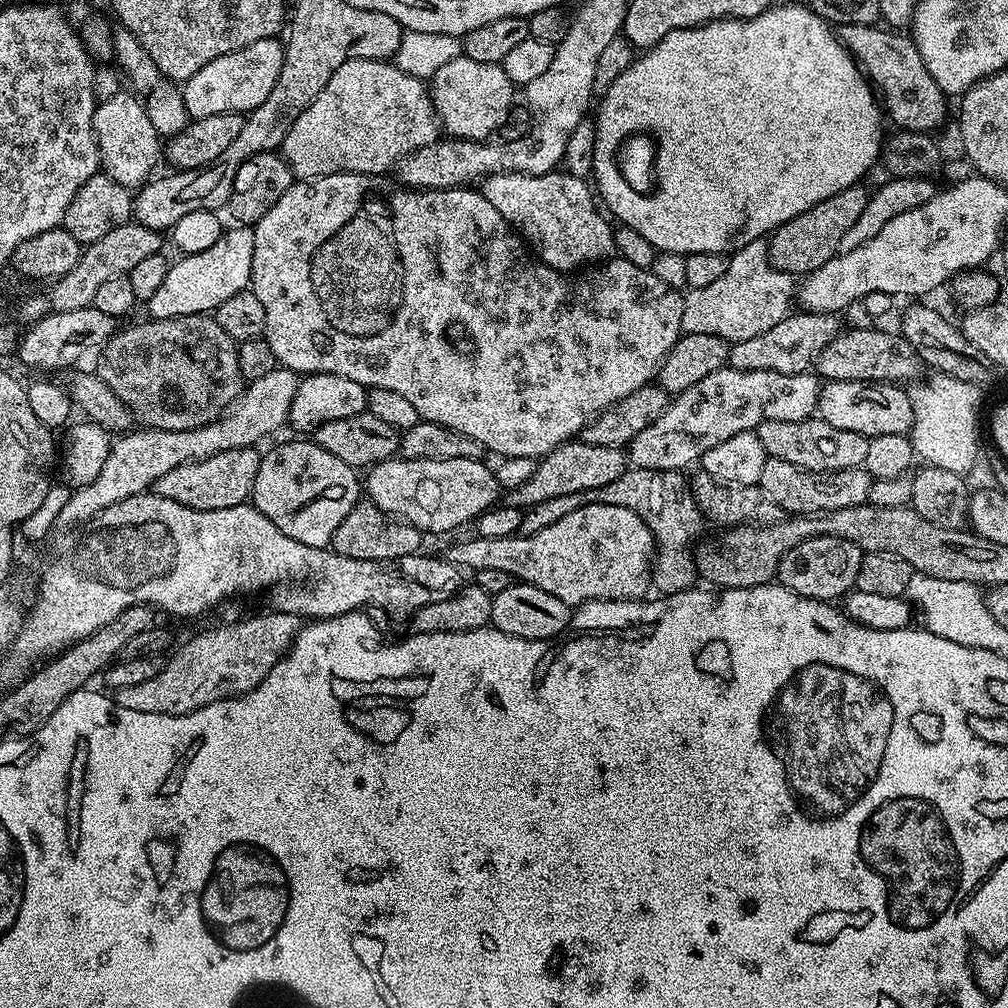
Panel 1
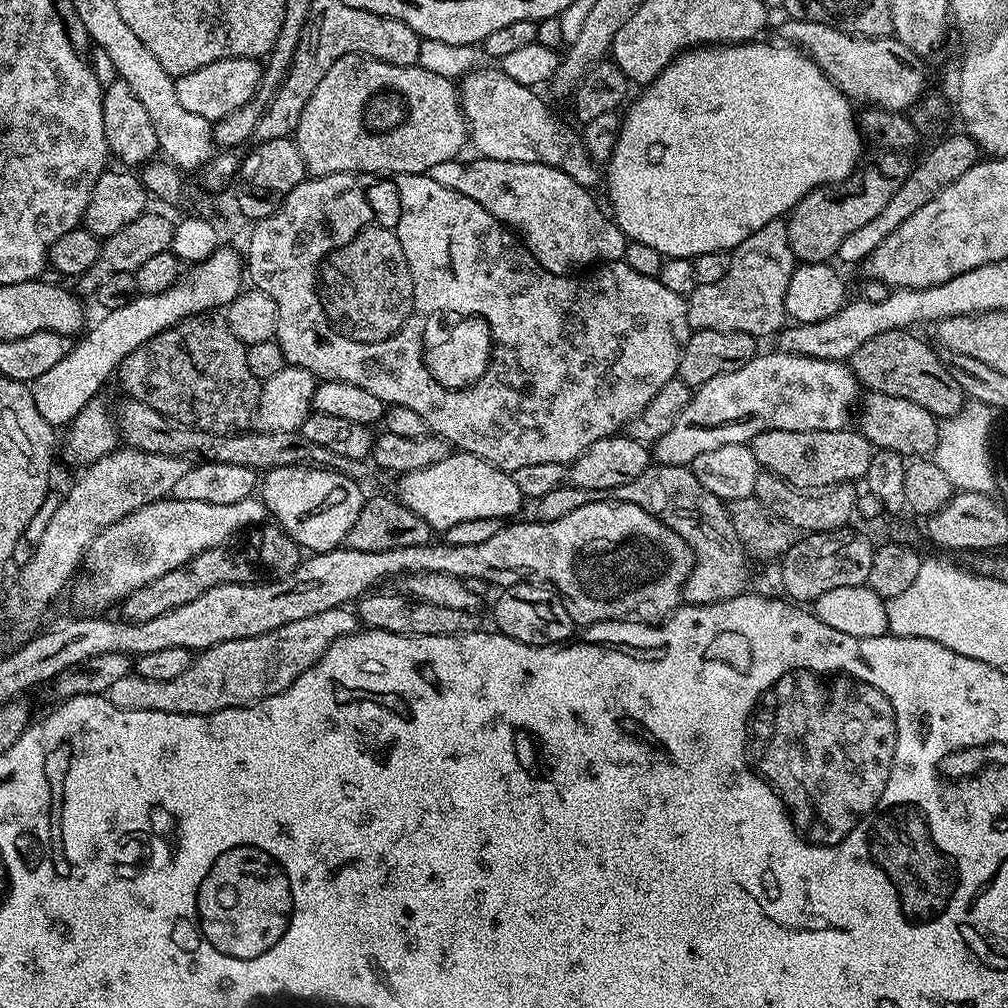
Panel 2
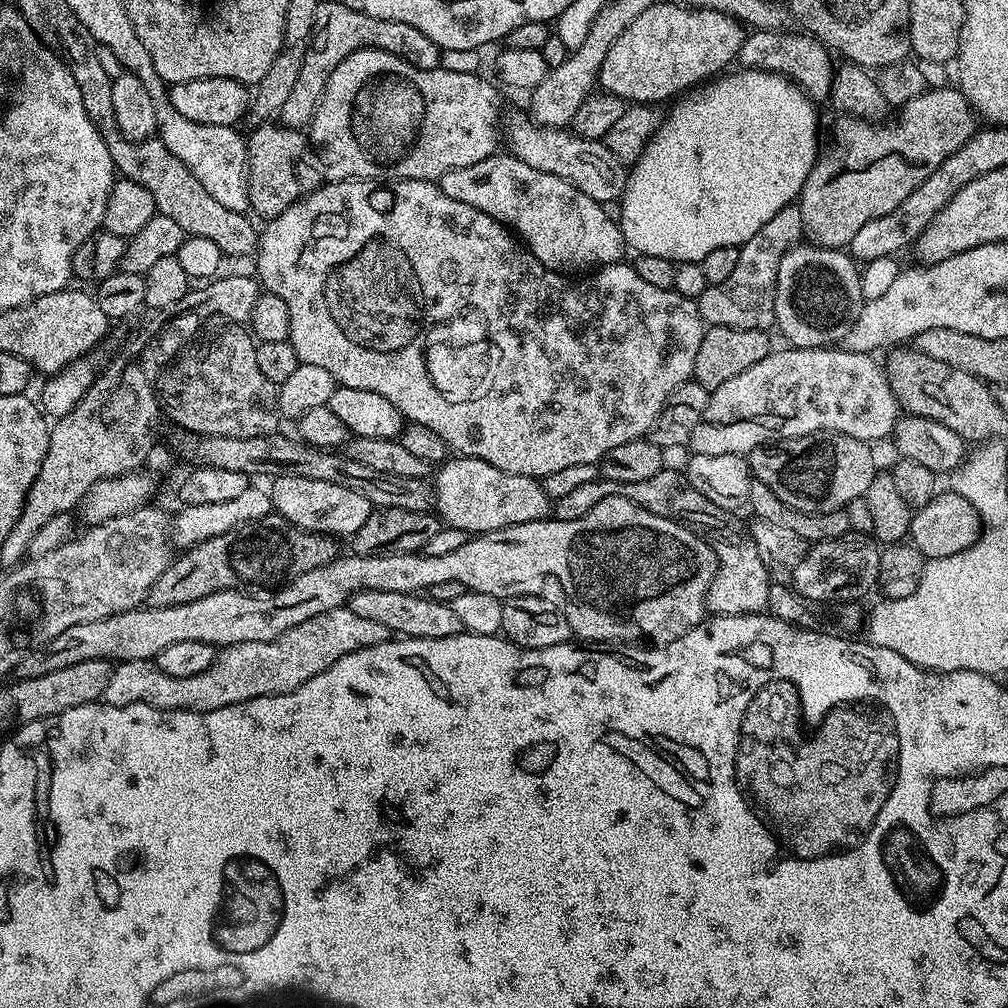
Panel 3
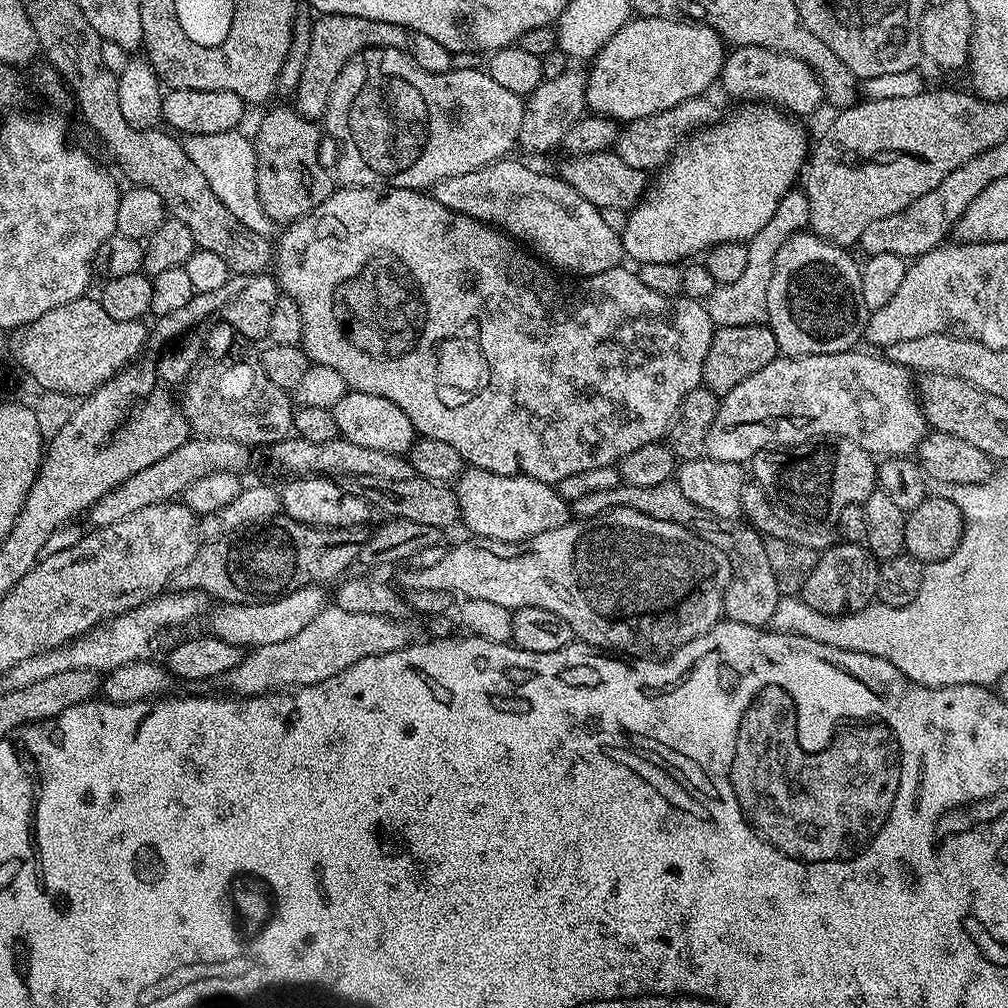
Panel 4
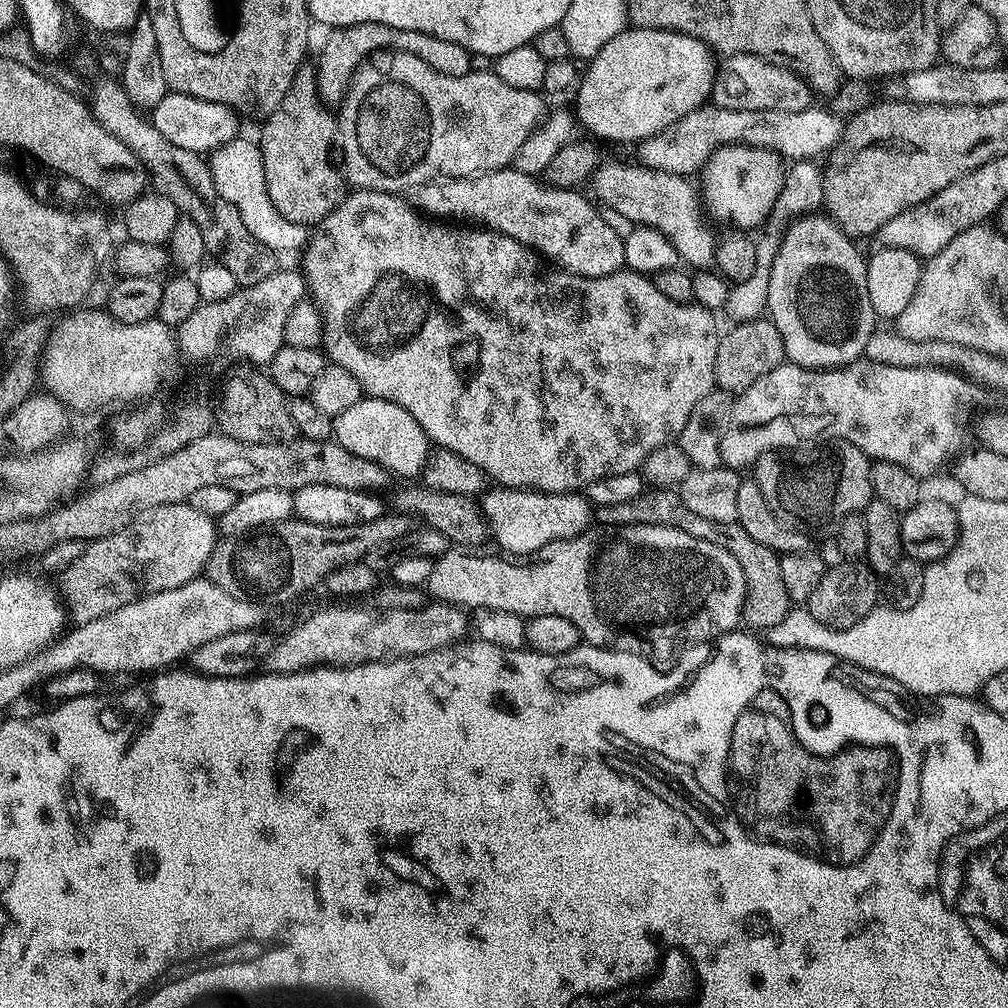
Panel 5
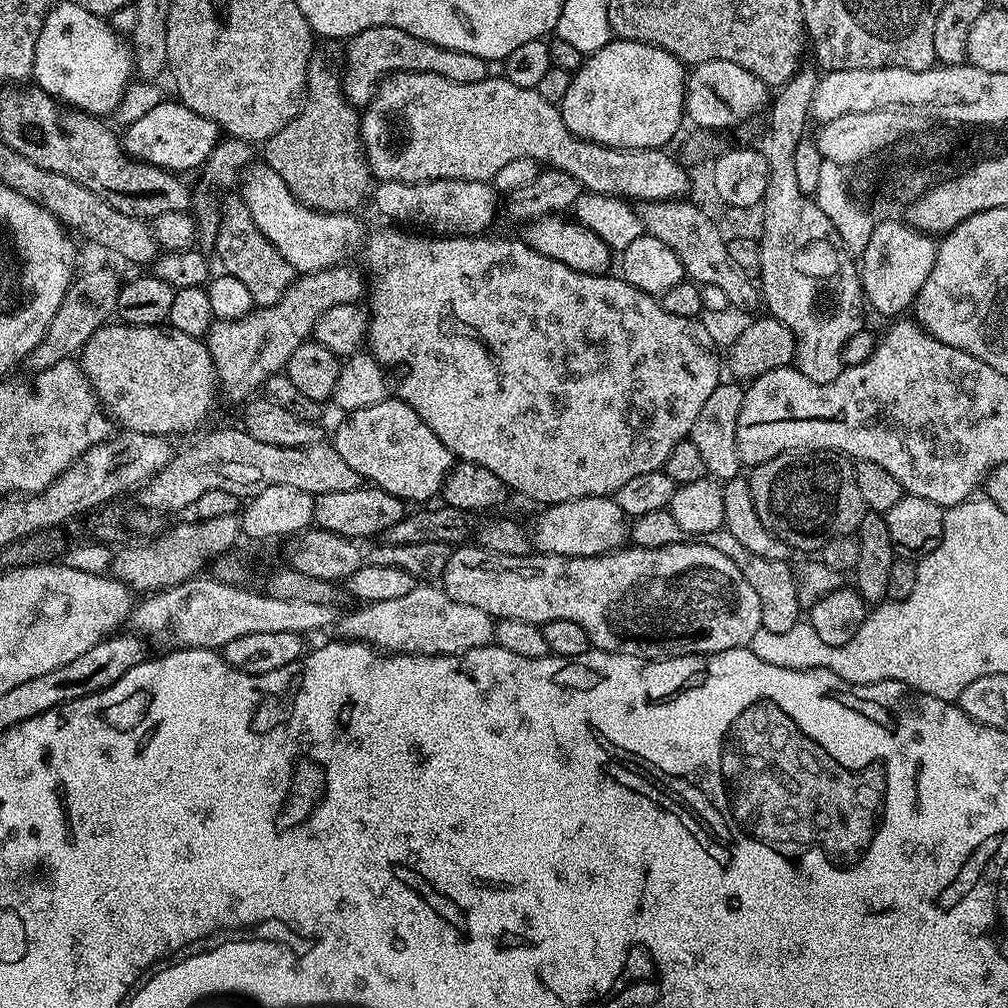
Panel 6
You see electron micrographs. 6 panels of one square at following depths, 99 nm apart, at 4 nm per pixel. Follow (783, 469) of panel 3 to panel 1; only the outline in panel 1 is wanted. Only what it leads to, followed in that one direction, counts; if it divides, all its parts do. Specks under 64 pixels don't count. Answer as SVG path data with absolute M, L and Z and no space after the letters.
M819 418L798 422L763 420L754 431L771 459L790 462L807 472L833 472L861 467L869 441L869 437L854 434L854 430L838 430L838 426L830 426Z

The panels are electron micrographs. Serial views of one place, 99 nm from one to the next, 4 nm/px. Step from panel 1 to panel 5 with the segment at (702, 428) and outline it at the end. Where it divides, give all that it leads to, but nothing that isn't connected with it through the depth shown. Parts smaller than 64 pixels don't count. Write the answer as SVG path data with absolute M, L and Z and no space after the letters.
M863 358L855 364L827 370L785 362L733 399L728 425L722 434L720 462L723 467L733 470L751 469L758 457L767 452L791 450L805 442L831 438L850 442L873 461L893 463L914 477L932 476L939 468L946 467L948 460L950 464L961 455L964 439L968 436L968 419L984 393L980 384L950 368L903 368L869 364Z

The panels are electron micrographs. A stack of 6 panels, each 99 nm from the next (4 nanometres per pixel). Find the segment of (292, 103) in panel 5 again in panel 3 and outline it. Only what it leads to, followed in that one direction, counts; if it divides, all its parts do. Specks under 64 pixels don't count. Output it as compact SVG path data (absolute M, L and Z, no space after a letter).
M271 122L251 129L248 145L248 206L263 218L282 214L303 196L309 196L322 183L322 172L314 159L309 137L295 128Z

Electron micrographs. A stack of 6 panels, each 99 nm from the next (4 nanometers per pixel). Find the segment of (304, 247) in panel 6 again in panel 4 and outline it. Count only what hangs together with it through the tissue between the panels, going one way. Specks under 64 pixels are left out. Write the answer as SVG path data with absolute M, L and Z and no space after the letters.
M243 131L223 132L222 134L194 134L184 136L182 143L186 154L190 154L190 162L198 166L198 171L206 178L210 190L218 197L218 202L242 222L254 234L271 237L274 221L262 210L262 202L258 198L258 182L256 181L256 146L251 139L243 136Z

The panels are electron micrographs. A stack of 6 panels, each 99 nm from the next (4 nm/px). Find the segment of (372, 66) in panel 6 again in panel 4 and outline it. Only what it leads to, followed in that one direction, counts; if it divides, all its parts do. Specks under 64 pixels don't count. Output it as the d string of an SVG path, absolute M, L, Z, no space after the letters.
M346 14L321 15L319 19L312 25L309 56L302 69L301 81L294 91L294 107L308 120L320 122L325 119L330 94L334 90L334 82L338 82L338 74L342 74L342 66L346 66L350 58L368 48L393 48L404 52L414 63L422 66L422 70L430 74L442 74L453 69L454 54L446 50L446 46L441 46L435 38L422 34L422 30L410 30L394 22L378 22L374 18L354 18Z

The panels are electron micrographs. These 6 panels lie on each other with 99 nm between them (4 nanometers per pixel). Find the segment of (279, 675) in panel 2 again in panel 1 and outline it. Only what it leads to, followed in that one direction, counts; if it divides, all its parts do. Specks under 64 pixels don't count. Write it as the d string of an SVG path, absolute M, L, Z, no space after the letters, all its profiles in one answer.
M268 610L265 616L248 616L234 624L208 628L190 637L180 649L177 647L165 659L164 668L158 670L154 678L138 682L138 686L115 689L116 704L126 710L142 710L142 714L181 716L215 700L243 696L257 688L262 678L270 674L281 656L291 649L301 627L301 617L289 612Z

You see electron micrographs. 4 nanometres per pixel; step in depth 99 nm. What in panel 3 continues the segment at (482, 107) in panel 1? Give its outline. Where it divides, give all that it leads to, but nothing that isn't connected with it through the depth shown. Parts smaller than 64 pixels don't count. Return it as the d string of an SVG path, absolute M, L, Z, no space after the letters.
M516 112L508 120L507 151L517 156L526 166L534 166L534 170L542 170L546 174L554 174L570 186L582 190L590 198L602 205L619 201L624 193L626 179L625 165L601 140L587 140L564 128L547 128L535 120Z

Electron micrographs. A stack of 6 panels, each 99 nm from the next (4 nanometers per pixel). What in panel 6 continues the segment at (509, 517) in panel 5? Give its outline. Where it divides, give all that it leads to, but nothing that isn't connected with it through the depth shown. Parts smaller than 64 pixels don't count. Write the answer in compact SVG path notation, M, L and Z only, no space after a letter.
M583 496L541 507L530 524L532 546L546 556L600 556L625 547L630 524L612 496Z

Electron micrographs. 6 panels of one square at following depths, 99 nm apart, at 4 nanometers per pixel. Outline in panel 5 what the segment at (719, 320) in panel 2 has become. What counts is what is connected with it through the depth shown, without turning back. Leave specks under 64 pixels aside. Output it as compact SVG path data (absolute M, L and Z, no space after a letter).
M793 160L785 167L782 190L772 207L772 215L766 221L769 232L764 237L756 240L756 253L758 262L754 274L746 278L746 282L732 284L728 290L728 301L723 311L729 316L729 321L743 322L746 320L758 320L765 315L768 306L768 287L770 286L770 270L776 257L776 251L780 245L781 229L785 227L789 218L799 218L812 214L823 205L824 202L824 173L819 163L810 160Z

